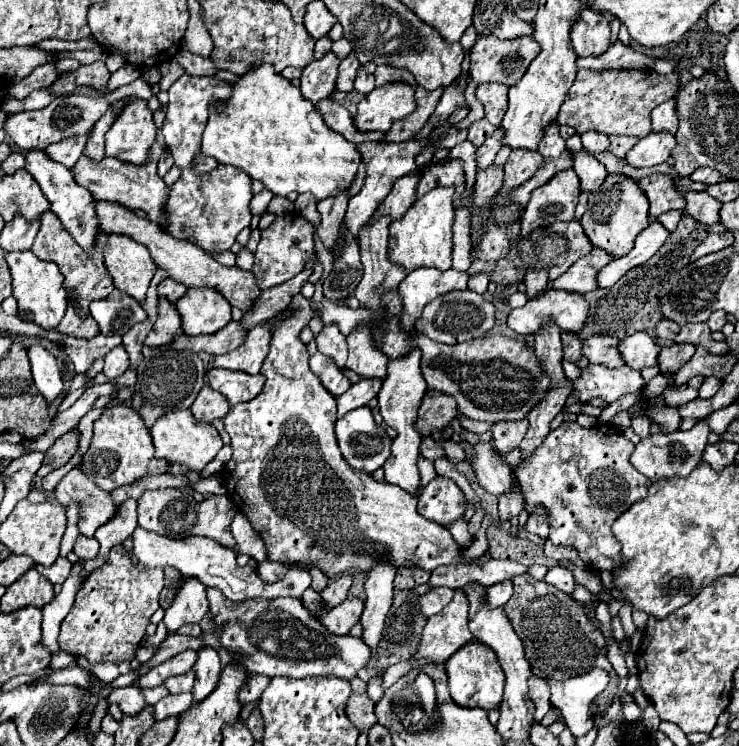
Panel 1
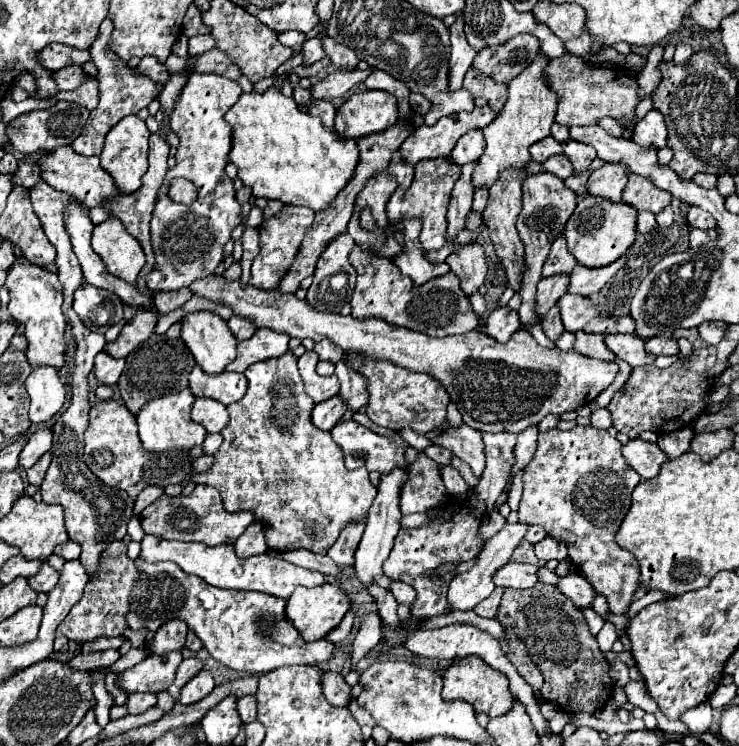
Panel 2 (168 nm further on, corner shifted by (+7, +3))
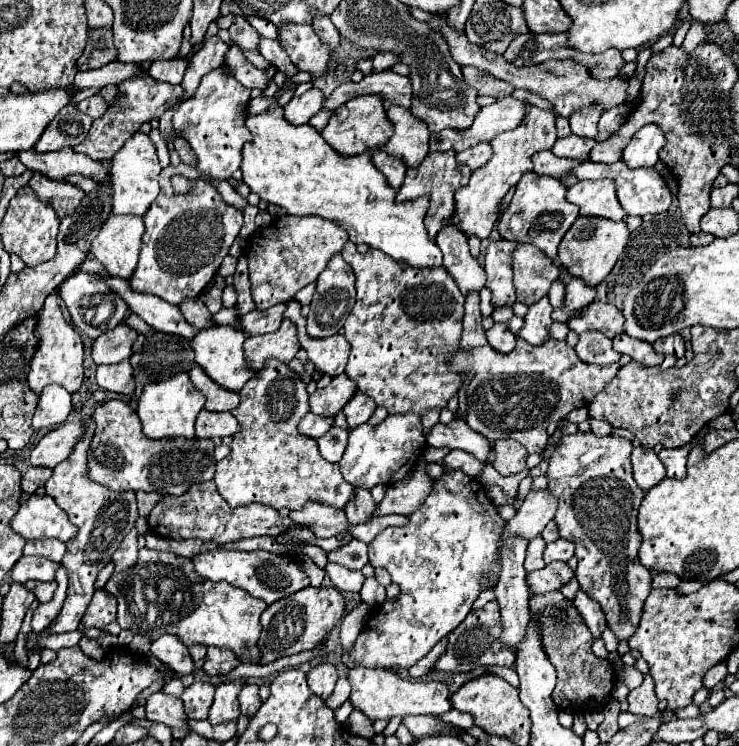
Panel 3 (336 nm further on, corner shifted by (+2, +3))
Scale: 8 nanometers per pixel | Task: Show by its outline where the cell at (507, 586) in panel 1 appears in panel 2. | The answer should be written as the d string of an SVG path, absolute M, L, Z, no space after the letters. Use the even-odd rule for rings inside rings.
M496 587L492 591L490 597L486 597L484 601L480 601L476 607L474 607L474 613L480 615L480 617L488 617L488 619L496 619L496 611L500 607L500 599L502 599L502 593L504 589L502 587Z

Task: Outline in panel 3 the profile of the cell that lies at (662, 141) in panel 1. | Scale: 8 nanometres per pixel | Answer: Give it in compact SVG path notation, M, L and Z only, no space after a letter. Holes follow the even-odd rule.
M609 179L579 181L573 187L569 187L567 199L571 203L579 205L581 215L607 217L607 219L613 219L613 221L619 221L627 215L617 201L613 181L609 181Z

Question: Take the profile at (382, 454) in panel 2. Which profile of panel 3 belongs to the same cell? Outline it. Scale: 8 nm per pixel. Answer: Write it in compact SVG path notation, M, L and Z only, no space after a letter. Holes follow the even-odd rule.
M415 413L389 415L383 423L375 427L365 423L349 431L349 443L339 465L345 481L349 481L353 487L371 489L379 483L393 485L401 481L417 465L423 449L425 439L421 435L421 419Z

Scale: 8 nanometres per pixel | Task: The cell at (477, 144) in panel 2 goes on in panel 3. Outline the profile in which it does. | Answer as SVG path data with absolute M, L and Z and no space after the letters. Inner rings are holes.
M481 143L481 145L475 145L475 147L469 147L461 153L457 153L457 163L463 163L471 169L479 169L483 167L489 159L491 159L491 145L489 143Z

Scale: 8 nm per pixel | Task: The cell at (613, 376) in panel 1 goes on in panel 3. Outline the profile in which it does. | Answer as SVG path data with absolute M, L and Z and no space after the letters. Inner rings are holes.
M517 339L517 345L511 353L503 355L497 353L493 347L477 347L477 349L457 349L455 353L449 355L447 361L449 369L457 371L463 379L469 377L467 383L467 425L485 435L489 441L497 439L515 439L519 441L529 453L543 453L547 447L549 435L547 435L547 425L557 423L567 417L569 411L587 407L599 391L605 389L605 385L617 375L619 363L613 365L585 365L575 355L575 349L569 347L565 341L555 341L549 339L545 345L529 345L527 341Z

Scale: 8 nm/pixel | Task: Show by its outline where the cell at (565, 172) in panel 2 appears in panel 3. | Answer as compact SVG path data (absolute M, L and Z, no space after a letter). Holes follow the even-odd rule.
M583 161L571 171L577 179L603 179L611 177L617 185L617 197L621 207L625 209L627 215L647 215L647 213L663 213L671 205L671 191L665 183L665 179L653 169L653 167L641 167L641 169L629 169L623 161L617 163L593 163L593 161Z

